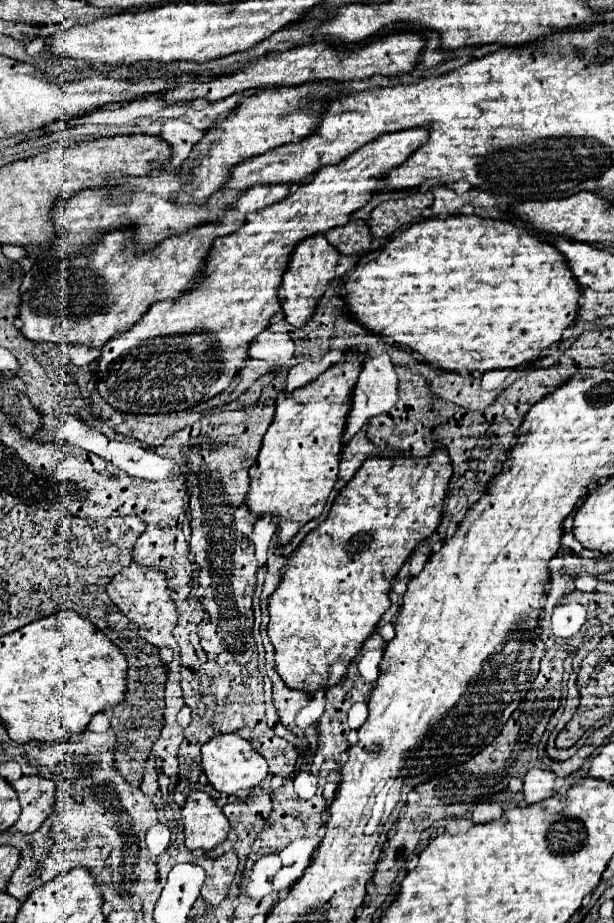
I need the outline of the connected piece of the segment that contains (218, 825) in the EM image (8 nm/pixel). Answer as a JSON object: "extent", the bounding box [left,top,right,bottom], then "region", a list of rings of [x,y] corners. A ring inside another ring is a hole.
{"extent":[181,792,229,852],"region":[[[191,792],[181,808],[185,826],[185,846],[189,850],[209,852],[219,846],[229,832],[229,822],[215,800],[205,792]]]}

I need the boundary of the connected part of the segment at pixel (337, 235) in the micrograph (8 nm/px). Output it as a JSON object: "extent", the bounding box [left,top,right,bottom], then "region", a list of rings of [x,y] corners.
{"extent":[325,220,371,256],"region":[[[349,220],[341,228],[331,228],[325,238],[339,254],[361,256],[371,250],[371,230],[365,220]]]}

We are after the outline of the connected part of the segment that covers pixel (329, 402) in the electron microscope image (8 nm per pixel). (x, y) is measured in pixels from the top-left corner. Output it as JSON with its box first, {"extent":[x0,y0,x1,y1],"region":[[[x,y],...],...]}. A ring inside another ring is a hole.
{"extent":[247,356,363,546],"region":[[[347,356],[339,364],[333,364],[329,370],[325,370],[311,384],[297,388],[293,392],[281,392],[277,398],[275,418],[263,438],[263,446],[257,456],[257,462],[249,468],[251,484],[249,484],[249,492],[247,492],[247,508],[257,518],[263,518],[263,516],[279,518],[277,542],[281,546],[287,544],[293,538],[293,534],[299,532],[299,528],[303,528],[309,520],[317,518],[325,508],[327,496],[329,496],[329,492],[337,480],[337,472],[339,472],[339,456],[343,450],[341,434],[345,430],[349,404],[351,404],[349,398],[355,388],[355,382],[359,378],[361,362],[363,362],[363,356]]]}

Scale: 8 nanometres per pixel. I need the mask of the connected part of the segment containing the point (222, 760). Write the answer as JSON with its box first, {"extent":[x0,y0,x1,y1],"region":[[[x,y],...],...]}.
{"extent":[201,734,269,796],"region":[[[219,734],[219,736],[211,738],[207,744],[203,744],[201,768],[207,774],[209,784],[227,796],[233,796],[241,790],[253,790],[269,774],[269,766],[265,762],[265,758],[259,752],[255,752],[245,738],[235,736],[235,734]]]}

